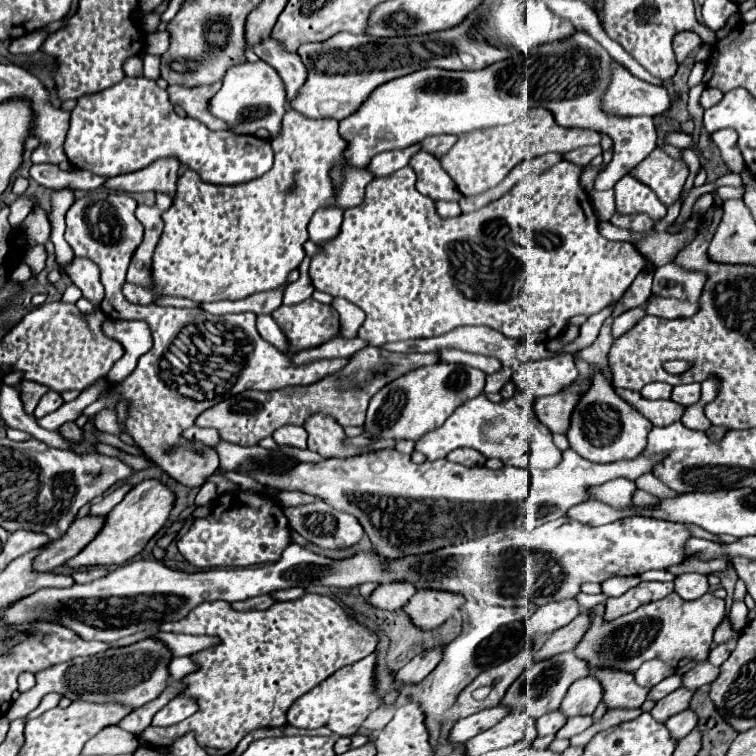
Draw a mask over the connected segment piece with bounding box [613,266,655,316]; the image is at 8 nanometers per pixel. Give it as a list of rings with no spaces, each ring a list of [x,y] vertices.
[[[649,266],[645,272],[641,272],[641,276],[637,276],[633,280],[633,284],[629,286],[629,290],[623,294],[623,298],[619,300],[613,316],[629,310],[629,308],[635,308],[635,306],[645,306],[649,294],[651,294],[651,280],[653,280],[653,272],[655,268]]]

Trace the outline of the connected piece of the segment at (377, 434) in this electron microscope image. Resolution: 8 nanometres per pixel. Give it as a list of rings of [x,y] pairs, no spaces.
[[[433,364],[417,368],[379,390],[367,410],[365,436],[371,440],[413,440],[441,426],[455,408],[479,396],[485,386],[485,372],[459,364]]]

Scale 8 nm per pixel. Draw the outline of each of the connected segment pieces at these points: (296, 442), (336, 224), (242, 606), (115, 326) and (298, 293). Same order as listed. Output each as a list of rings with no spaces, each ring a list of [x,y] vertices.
[[[281,428],[273,434],[273,440],[279,446],[293,446],[293,448],[307,448],[307,432],[305,428]]]
[[[321,208],[309,222],[309,238],[315,244],[327,242],[327,238],[337,238],[337,232],[341,230],[341,220],[341,208]]]
[[[265,594],[265,596],[255,596],[255,598],[249,598],[249,600],[243,600],[243,602],[235,602],[235,604],[231,604],[231,608],[237,610],[237,612],[243,612],[243,610],[267,610],[273,602],[275,600],[269,594]]]
[[[105,320],[103,322],[103,332],[105,336],[121,342],[125,354],[115,362],[115,368],[107,374],[107,380],[119,382],[125,376],[129,376],[139,360],[151,346],[151,332],[145,322],[127,322],[127,320]]]
[[[306,256],[303,262],[299,266],[300,277],[297,281],[293,282],[293,284],[289,284],[287,288],[285,288],[285,294],[283,294],[282,303],[285,305],[293,305],[307,298],[311,298],[312,293],[314,291],[314,287],[312,286],[308,270],[310,265],[311,258]]]

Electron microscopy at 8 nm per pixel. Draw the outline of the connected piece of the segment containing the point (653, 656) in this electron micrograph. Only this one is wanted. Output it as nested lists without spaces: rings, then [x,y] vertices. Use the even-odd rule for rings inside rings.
[[[677,592],[649,602],[617,620],[605,620],[605,604],[597,604],[589,610],[591,624],[573,654],[585,660],[591,670],[615,668],[635,672],[643,662],[661,660],[671,668],[683,668],[687,664],[703,664],[709,656],[713,642],[713,630],[725,616],[725,602],[709,592],[697,600],[683,600]]]

